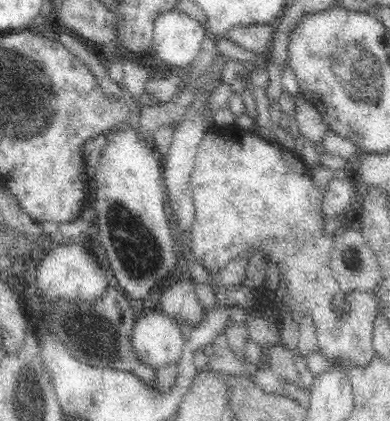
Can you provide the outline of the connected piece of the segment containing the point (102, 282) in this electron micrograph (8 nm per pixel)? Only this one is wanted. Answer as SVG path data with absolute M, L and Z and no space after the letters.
M85 238L72 241L71 243L61 242L51 249L48 248L48 254L38 266L37 273L38 292L41 292L41 296L43 298L60 298L65 301L65 304L78 302L78 300L98 300L98 298L102 298L106 294L106 290L108 290L112 280L112 270L105 268L104 264L86 247Z

